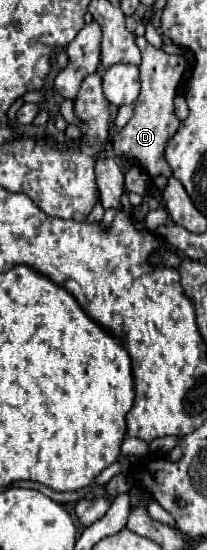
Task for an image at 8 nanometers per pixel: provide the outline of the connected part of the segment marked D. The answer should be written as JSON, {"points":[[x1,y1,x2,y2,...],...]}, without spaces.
{"points":[[143,36,137,38,137,46,141,50,141,92,139,98,135,102,135,114,133,118,127,122,127,126,123,126,123,130,119,130,113,138,111,138,111,146,115,150,115,154,125,154,129,158,133,158,151,178,157,176,171,176,171,166,165,160,165,148,169,138,177,132,179,128,179,120,173,114,173,98,175,98,175,88,183,76,185,70,185,60,183,56,169,56,163,50,153,48]]}

